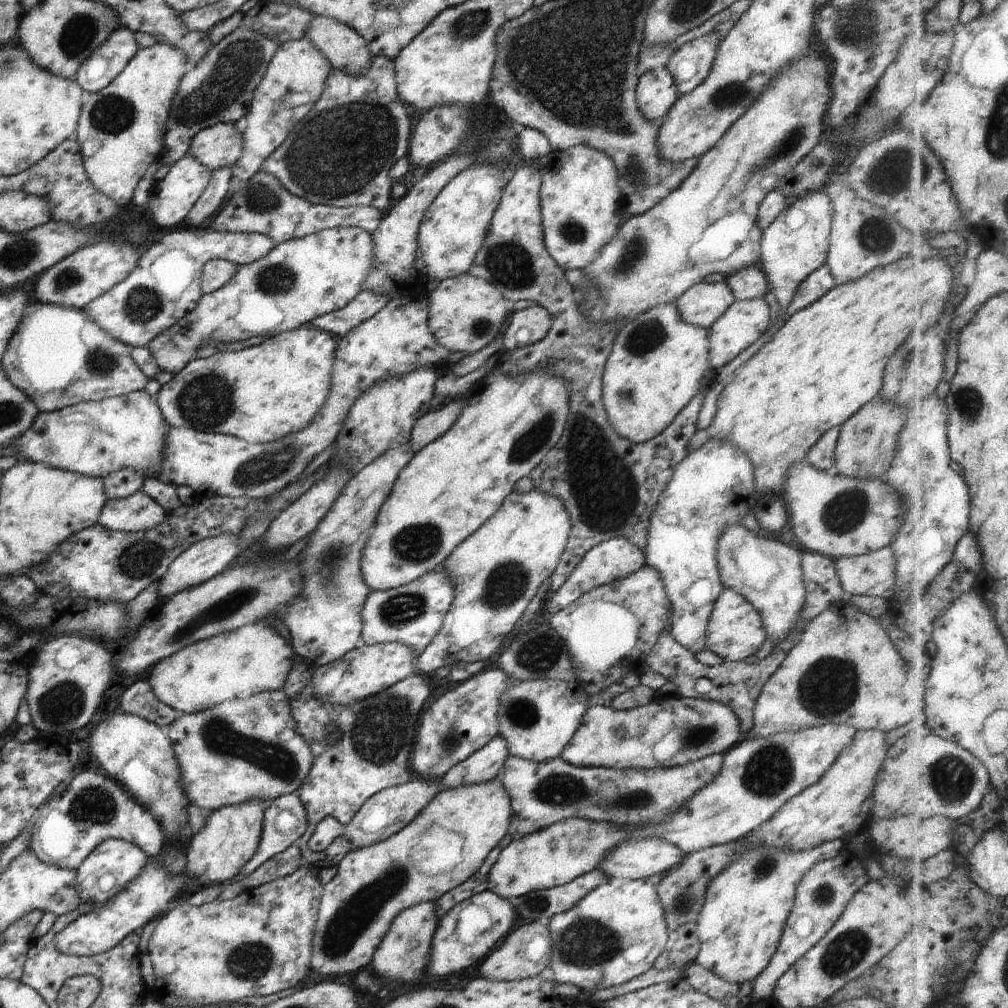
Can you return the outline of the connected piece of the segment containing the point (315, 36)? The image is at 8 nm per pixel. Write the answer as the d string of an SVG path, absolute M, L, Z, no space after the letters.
M317 15L311 20L305 38L323 52L334 69L362 75L371 65L374 54L350 25Z

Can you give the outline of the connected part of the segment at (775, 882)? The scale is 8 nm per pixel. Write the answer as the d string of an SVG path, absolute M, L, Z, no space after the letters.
M743 838L740 842L741 852L737 858L707 887L697 920L700 950L695 958L700 966L737 985L752 982L770 964L793 907L798 881L814 864L838 856L843 840L831 840L798 852L764 845L750 847L743 842Z

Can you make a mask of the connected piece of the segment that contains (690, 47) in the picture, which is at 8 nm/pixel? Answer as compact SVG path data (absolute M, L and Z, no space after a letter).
M715 33L701 36L681 46L670 57L667 69L680 95L692 92L710 74L719 45Z

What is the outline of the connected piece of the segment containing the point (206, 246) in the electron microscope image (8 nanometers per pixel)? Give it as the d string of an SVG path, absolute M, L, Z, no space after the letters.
M198 227L168 232L149 246L126 280L86 304L83 310L86 311L90 320L93 320L103 331L122 344L132 348L146 347L155 336L175 325L197 307L199 298L203 295L201 291L203 267L209 260L229 259L241 266L265 257L276 245L269 236L262 233L221 233L213 230L204 232L203 228Z

